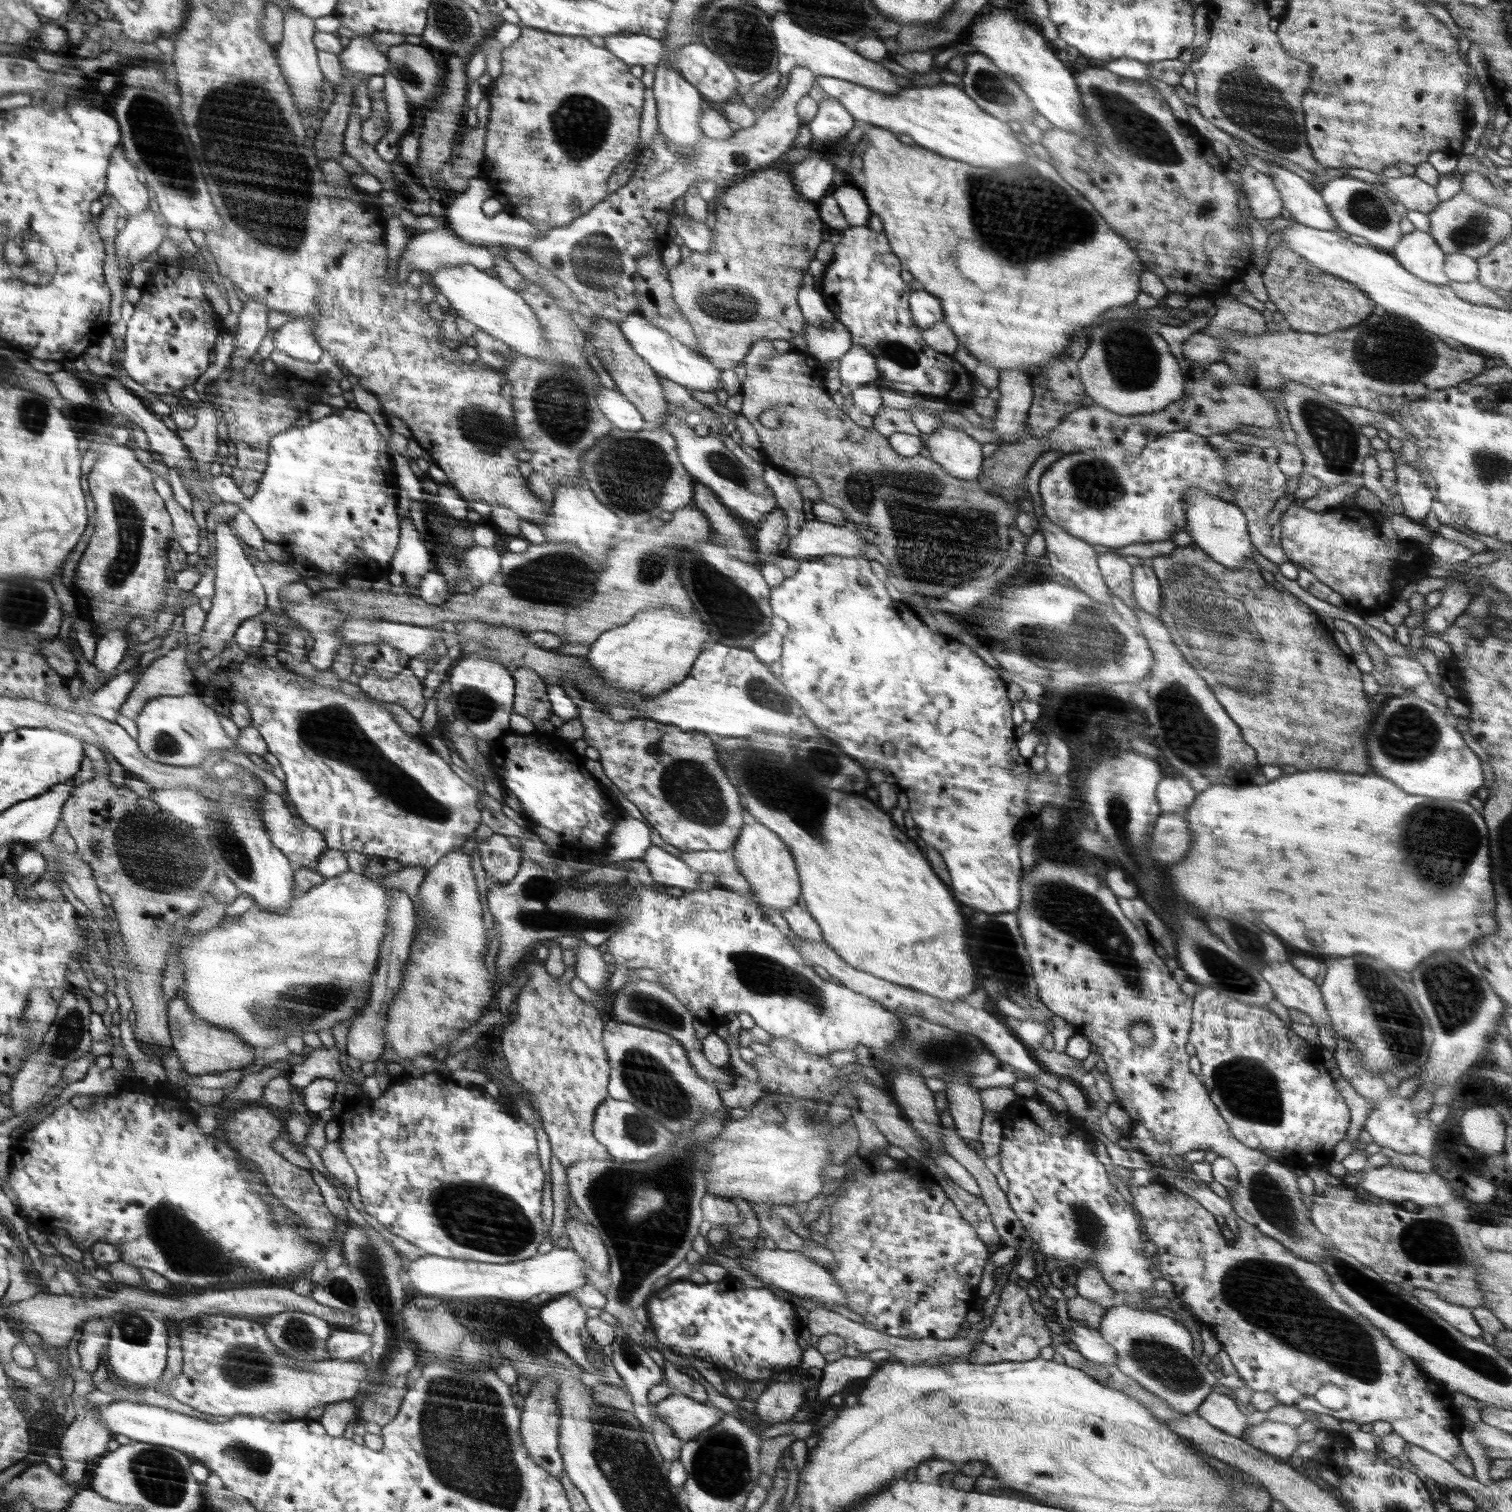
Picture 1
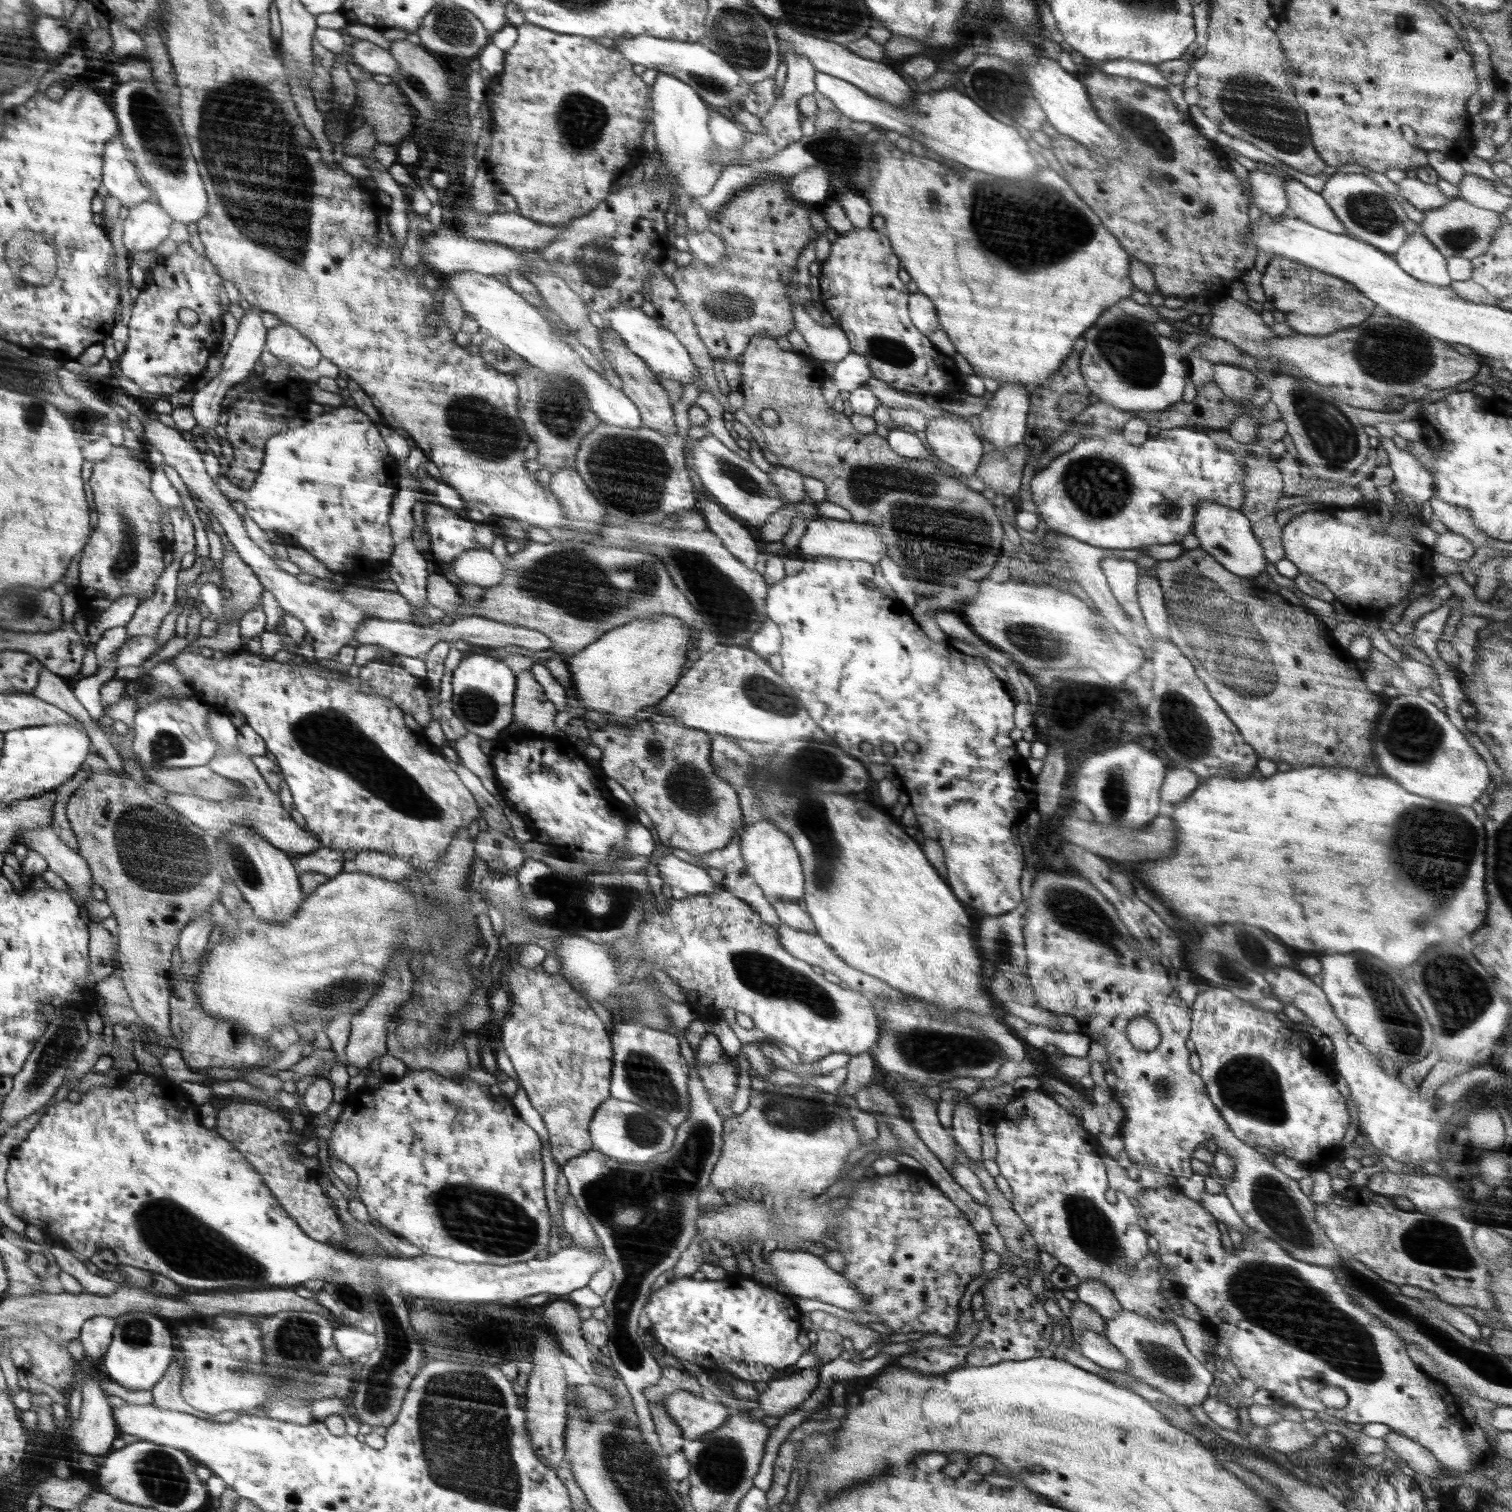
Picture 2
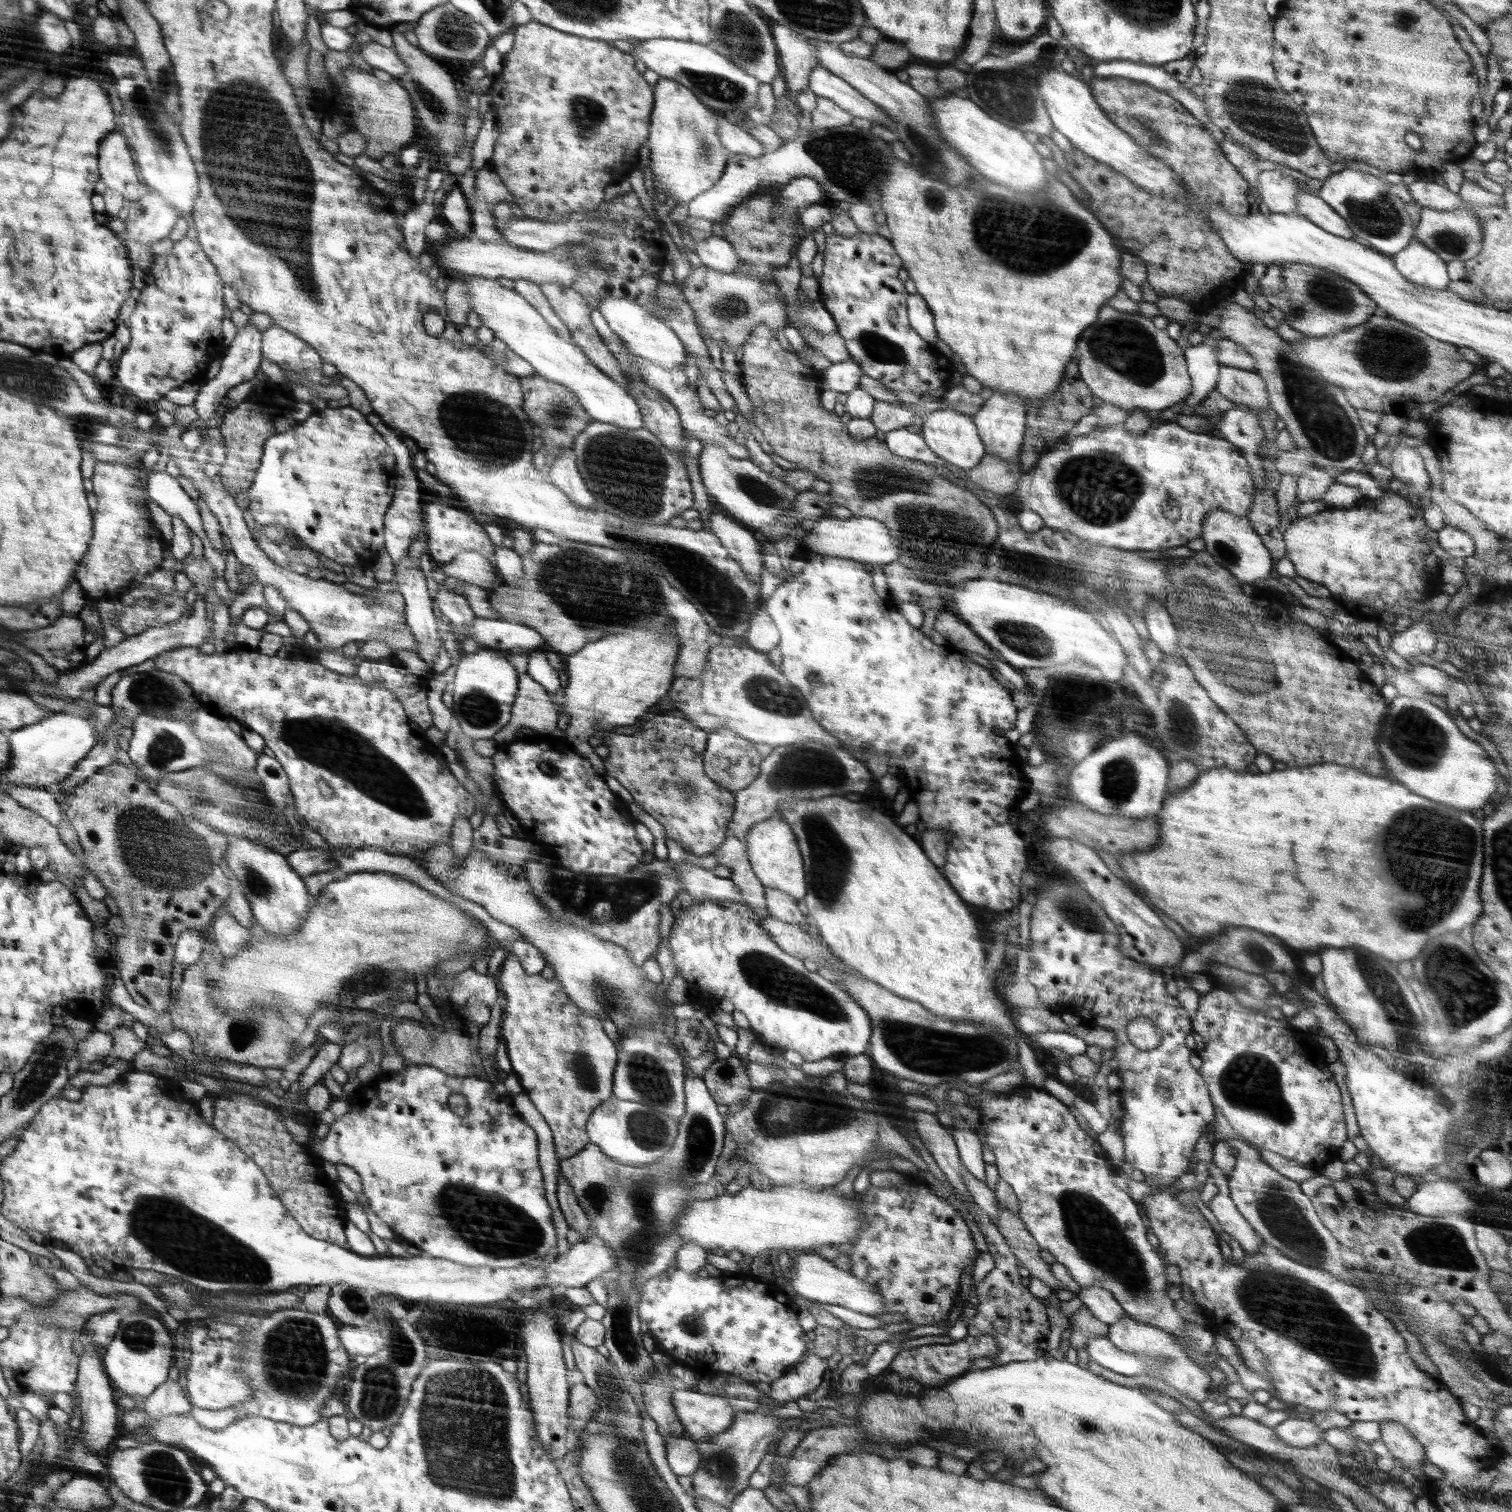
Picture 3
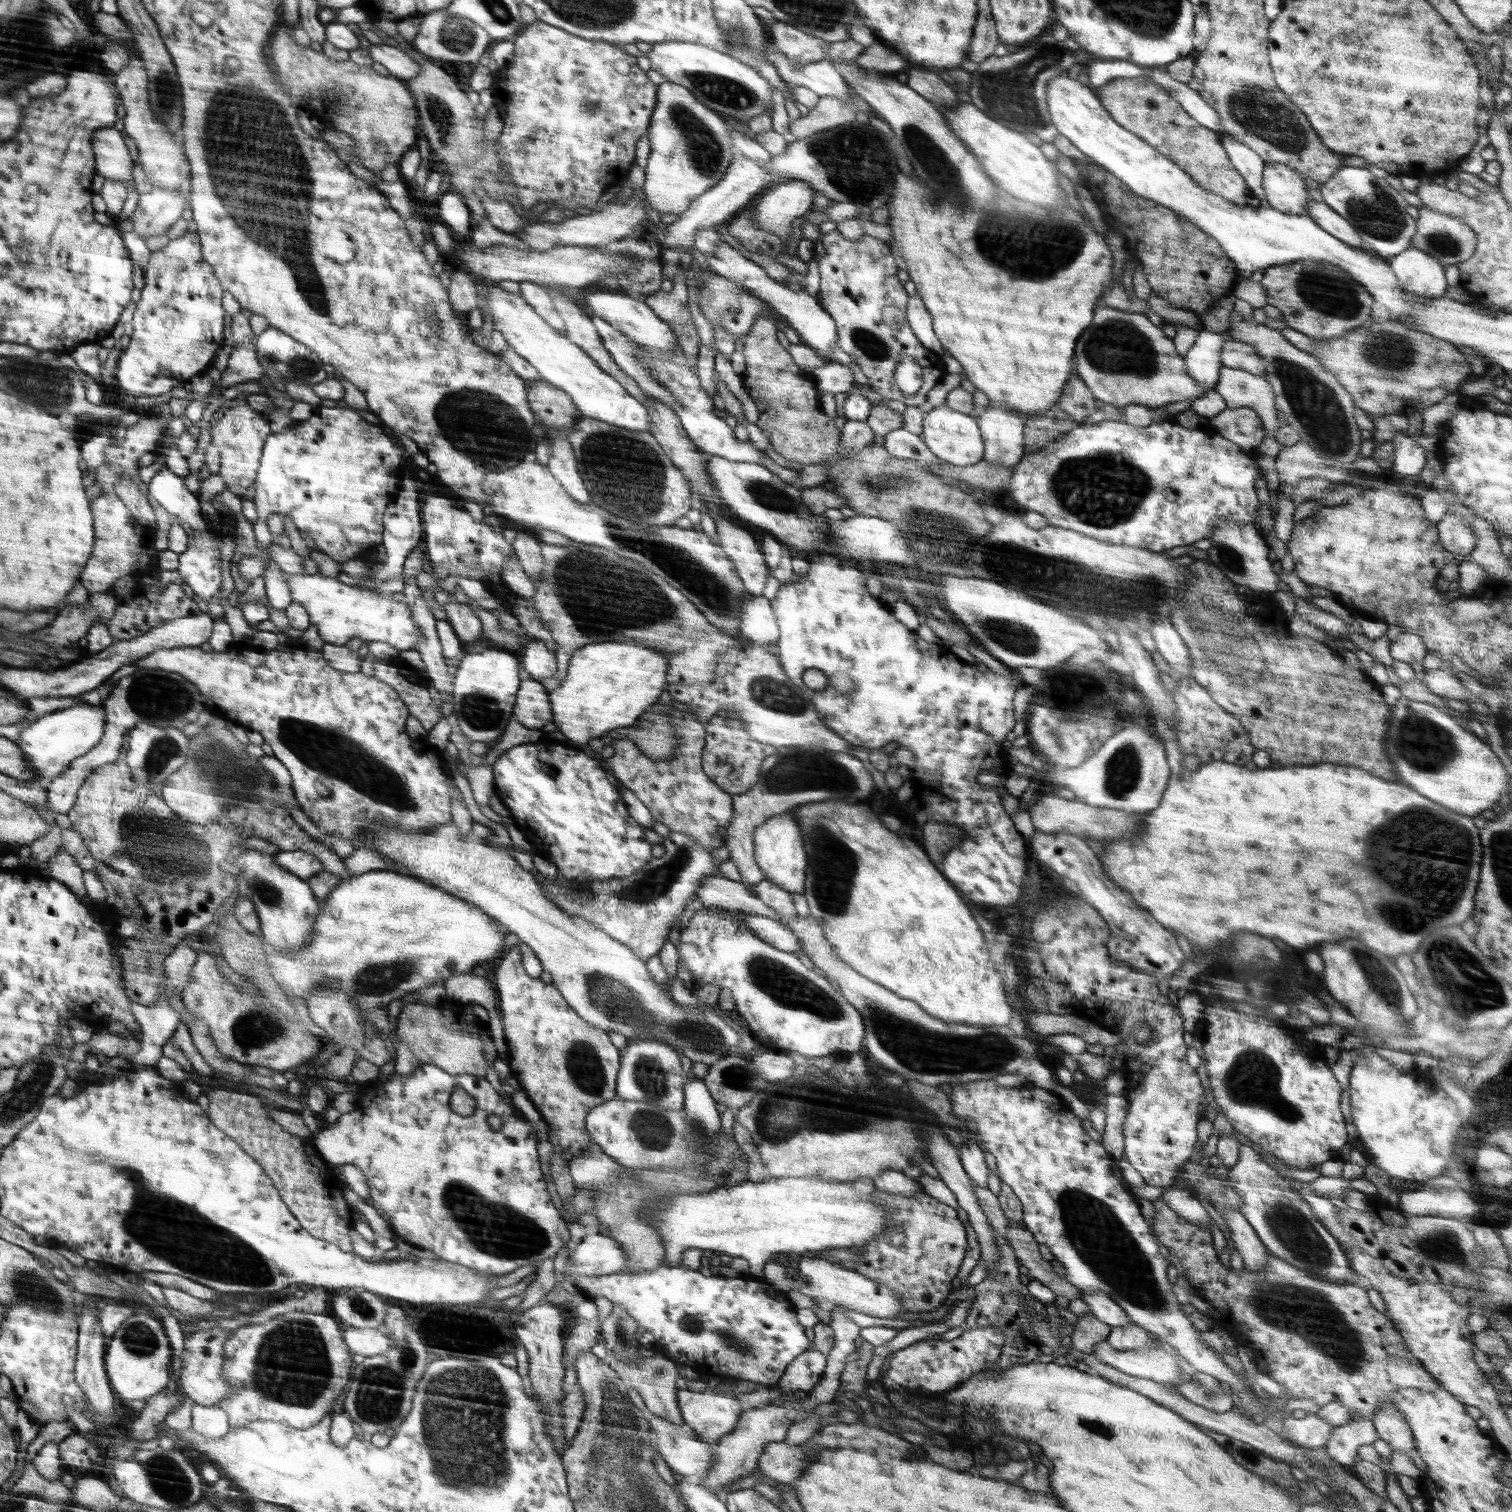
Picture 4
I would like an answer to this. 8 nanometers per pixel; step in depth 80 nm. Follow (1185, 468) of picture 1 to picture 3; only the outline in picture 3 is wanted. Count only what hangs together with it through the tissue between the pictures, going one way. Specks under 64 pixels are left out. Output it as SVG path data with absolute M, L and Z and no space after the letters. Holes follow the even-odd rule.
M1167 422L1163 423L1162 426L1148 428L1142 435L1132 435L1132 433L1126 431L1124 424L1116 424L1093 430L1088 434L1074 437L1073 439L1058 441L1056 447L1040 455L1038 463L1035 464L1031 471L1028 471L1028 473L1022 471L1017 482L1015 494L1024 506L1030 507L1040 515L1046 527L1071 532L1074 536L1082 540L1089 540L1092 544L1114 546L1114 548L1124 548L1124 550L1144 550L1149 554L1157 554L1162 549L1184 546L1189 540L1201 538L1201 524L1205 516L1213 510L1225 510L1226 512L1246 517L1249 507L1254 502L1255 490L1252 474L1250 474L1250 466L1239 447L1226 439L1200 434L1200 432L1190 432L1190 430L1182 428L1176 422Z

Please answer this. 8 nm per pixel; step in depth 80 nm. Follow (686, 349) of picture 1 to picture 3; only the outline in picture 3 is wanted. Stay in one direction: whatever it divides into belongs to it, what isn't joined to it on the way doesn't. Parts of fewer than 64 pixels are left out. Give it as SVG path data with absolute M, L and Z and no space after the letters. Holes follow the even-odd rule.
M603 298L597 308L609 323L609 327L625 341L625 347L662 369L685 367L686 350L680 337L660 317L654 316L650 307L626 298Z

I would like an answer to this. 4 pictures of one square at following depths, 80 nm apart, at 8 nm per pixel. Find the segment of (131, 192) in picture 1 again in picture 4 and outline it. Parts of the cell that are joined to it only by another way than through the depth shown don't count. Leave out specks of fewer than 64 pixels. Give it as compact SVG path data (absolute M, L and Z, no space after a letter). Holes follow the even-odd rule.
M114 127L99 128L93 135L94 152L97 154L98 174L103 179L121 182L127 192L137 192L132 180L132 160L124 146L122 134Z

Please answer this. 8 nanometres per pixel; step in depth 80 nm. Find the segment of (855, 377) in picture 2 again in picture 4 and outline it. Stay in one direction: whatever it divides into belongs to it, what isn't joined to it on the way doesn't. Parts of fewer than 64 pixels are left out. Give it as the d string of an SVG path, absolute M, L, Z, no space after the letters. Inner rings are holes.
M829 361L825 366L811 372L812 386L819 397L824 394L849 393L856 385L852 370L848 366Z

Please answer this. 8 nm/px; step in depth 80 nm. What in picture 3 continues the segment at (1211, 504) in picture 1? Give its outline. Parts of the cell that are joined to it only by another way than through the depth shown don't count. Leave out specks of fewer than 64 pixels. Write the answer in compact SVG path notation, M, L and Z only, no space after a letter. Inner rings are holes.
M1216 509L1205 516L1201 525L1201 539L1204 541L1205 551L1242 584L1259 583L1270 576L1275 576L1275 561L1247 517Z

